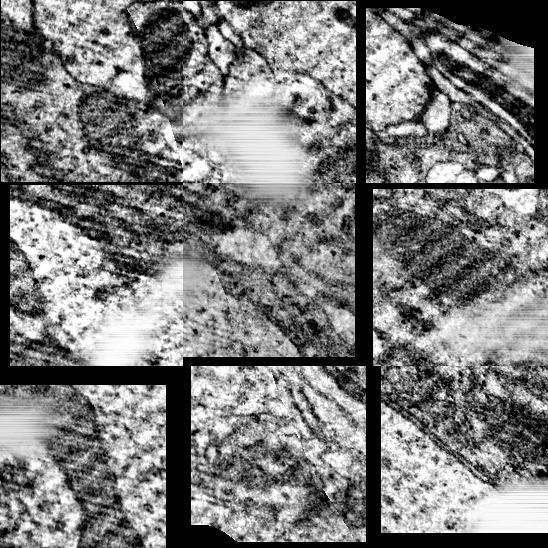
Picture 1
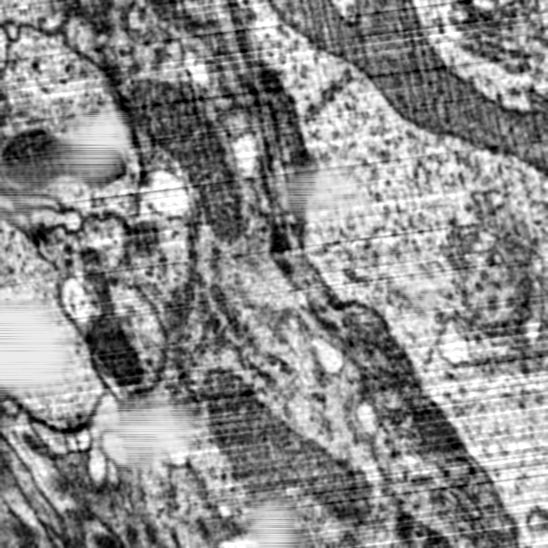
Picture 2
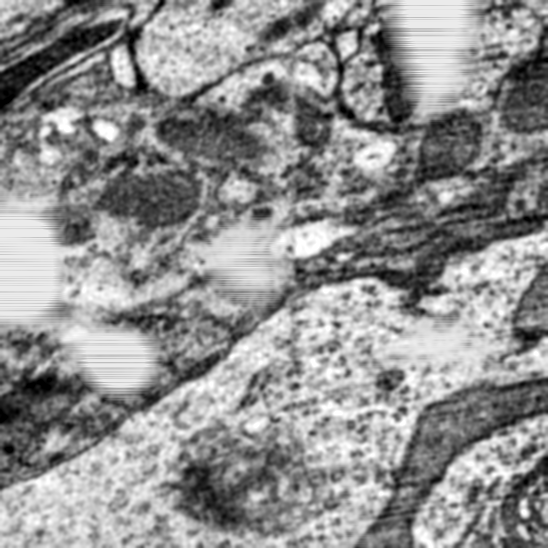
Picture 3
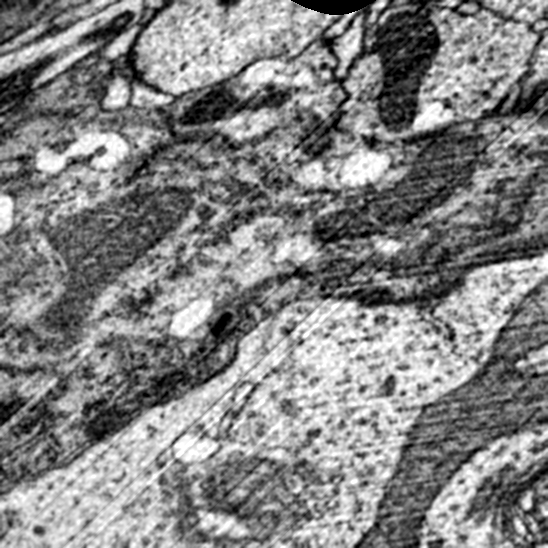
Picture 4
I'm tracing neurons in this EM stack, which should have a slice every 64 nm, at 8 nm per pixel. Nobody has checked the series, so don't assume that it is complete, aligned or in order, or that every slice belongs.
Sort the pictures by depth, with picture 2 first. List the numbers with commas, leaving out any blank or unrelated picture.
2, 4, 1, 3

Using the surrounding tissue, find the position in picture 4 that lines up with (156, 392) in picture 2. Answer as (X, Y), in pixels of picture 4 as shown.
(165, 148)

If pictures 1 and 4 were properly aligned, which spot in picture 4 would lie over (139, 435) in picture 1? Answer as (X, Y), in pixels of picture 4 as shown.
(368, 439)

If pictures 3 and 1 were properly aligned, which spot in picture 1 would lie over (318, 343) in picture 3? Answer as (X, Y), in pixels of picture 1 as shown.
(205, 316)

